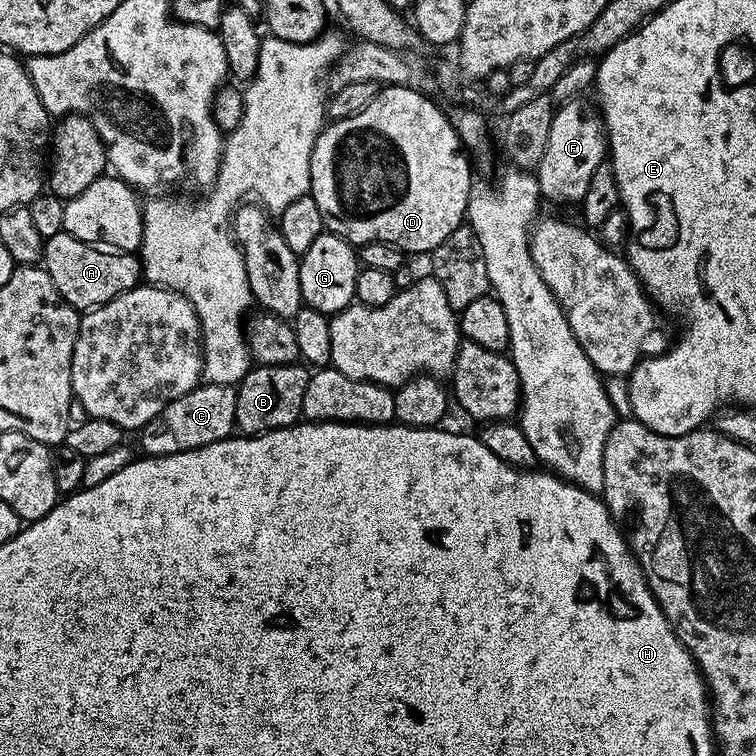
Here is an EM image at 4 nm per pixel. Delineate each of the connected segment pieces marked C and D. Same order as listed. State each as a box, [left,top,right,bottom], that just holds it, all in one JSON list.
[[139,383,236,457],[310,86,474,254]]

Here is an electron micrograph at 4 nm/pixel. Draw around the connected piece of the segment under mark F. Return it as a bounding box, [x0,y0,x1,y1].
[534,99,605,205]

